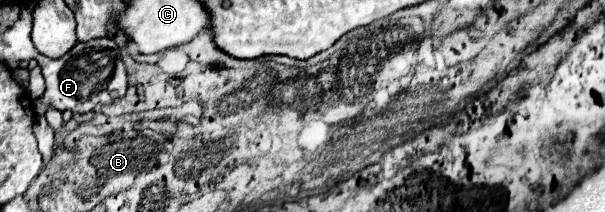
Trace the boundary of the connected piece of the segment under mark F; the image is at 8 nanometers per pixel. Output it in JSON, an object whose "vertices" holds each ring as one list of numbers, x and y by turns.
{"vertices":[[94,38,90,42,78,42,62,58,52,60,46,56,38,56,36,60,46,80,44,94,34,100,38,116,44,116,48,108,56,108,60,112,72,110,74,114,88,114,96,106,112,104,128,90,128,72,122,62,120,48,112,38]]}

